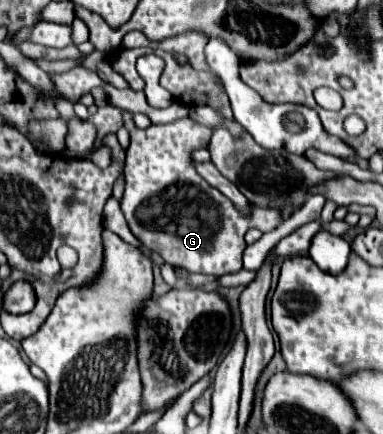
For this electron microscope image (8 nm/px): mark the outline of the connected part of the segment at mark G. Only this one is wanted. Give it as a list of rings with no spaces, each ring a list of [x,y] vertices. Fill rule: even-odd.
[[[127,112],[125,126],[131,134],[131,144],[126,150],[121,210],[135,238],[171,266],[181,266],[191,272],[239,272],[243,268],[241,256],[247,246],[243,240],[245,232],[249,228],[261,228],[261,232],[273,230],[281,222],[277,210],[253,206],[253,218],[243,218],[219,190],[199,176],[193,166],[193,150],[209,146],[213,134],[209,126],[191,118],[179,118],[171,124],[151,124],[141,130],[131,122],[131,114]],[[153,200],[177,200],[173,220],[169,220],[171,226],[153,226]],[[211,214],[217,214],[215,226]]]

